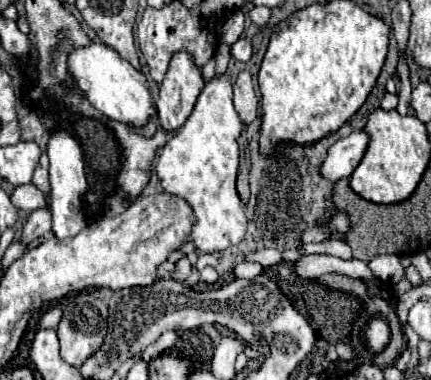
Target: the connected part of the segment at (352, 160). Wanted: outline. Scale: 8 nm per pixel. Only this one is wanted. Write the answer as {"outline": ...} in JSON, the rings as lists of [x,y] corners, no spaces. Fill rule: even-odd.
{"outline":[[[365,129],[353,131],[349,137],[337,141],[327,151],[327,159],[321,165],[321,175],[329,181],[351,177],[355,165],[359,165],[365,151],[367,151],[367,131]]]}

